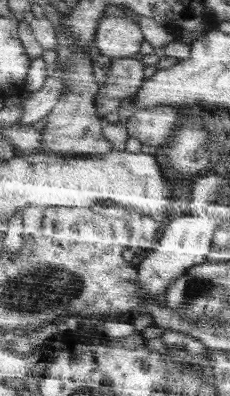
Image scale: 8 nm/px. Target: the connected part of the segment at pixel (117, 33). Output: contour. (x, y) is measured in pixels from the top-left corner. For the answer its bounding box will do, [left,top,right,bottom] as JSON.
[97,16,146,59]

